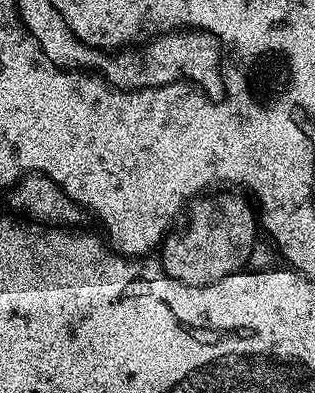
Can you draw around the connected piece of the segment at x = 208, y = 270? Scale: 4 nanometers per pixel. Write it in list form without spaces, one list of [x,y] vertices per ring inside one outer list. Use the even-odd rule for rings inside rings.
[[[237,191],[210,192],[196,198],[188,206],[188,217],[189,222],[186,223],[185,230],[182,233],[170,232],[159,249],[159,260],[171,279],[188,285],[210,285],[227,275],[242,272],[250,264],[249,256],[253,253],[257,233],[259,237],[259,217],[255,212],[254,202],[248,196]]]

